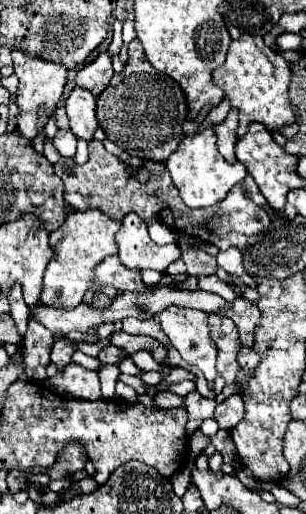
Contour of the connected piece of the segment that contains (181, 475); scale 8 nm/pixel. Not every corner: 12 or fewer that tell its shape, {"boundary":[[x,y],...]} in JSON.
{"boundary":[[187,468],[173,474],[169,481],[174,493],[183,497],[189,483]]}

